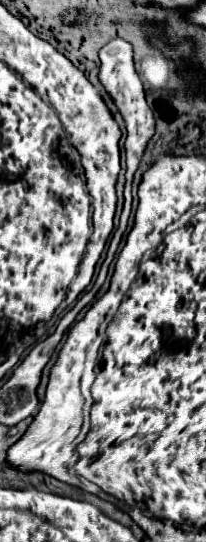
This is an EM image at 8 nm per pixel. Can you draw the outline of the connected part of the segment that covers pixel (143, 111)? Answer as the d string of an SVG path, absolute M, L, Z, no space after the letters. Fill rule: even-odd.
M112 39L108 41L102 49L100 49L100 71L98 71L98 79L104 87L104 91L112 97L114 105L118 107L122 119L124 119L124 125L126 125L126 141L124 141L124 153L126 153L126 189L124 189L124 204L123 210L120 216L119 227L114 231L108 246L106 258L103 261L95 285L100 288L107 277L108 269L115 258L116 252L119 248L122 236L127 229L128 220L132 211L132 183L134 178L134 171L138 169L138 163L144 155L144 149L146 149L146 143L148 139L154 135L154 117L152 117L152 111L144 99L144 89L142 89L142 81L134 69L134 61L132 61L132 45L124 39Z

